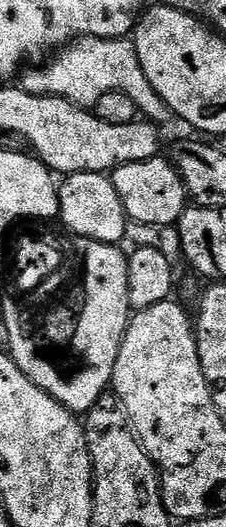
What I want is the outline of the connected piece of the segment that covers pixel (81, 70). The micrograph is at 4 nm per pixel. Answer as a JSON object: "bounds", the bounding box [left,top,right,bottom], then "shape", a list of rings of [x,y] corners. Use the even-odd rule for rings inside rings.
{"bounds":[20,35,172,125],"shape":[[[91,35],[85,39],[76,39],[73,43],[61,48],[49,61],[41,65],[31,66],[20,75],[22,90],[30,95],[47,95],[57,99],[67,99],[77,107],[93,109],[96,101],[104,97],[104,93],[119,91],[128,93],[138,106],[138,114],[143,120],[155,125],[163,125],[172,119],[170,106],[152,89],[152,81],[144,73],[140,65],[140,57],[136,53],[133,42],[125,39],[97,39]]]}

